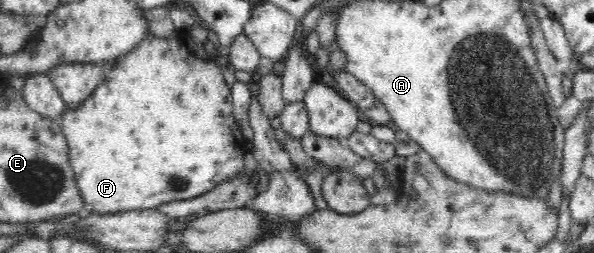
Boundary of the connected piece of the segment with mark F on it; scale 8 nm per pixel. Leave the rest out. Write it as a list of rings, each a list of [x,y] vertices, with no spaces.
[[[150,33],[133,51],[129,51],[107,65],[105,81],[98,85],[87,99],[75,107],[67,108],[62,113],[59,124],[68,143],[70,165],[74,171],[80,194],[84,202],[91,206],[93,213],[107,215],[121,213],[121,211],[153,210],[153,207],[159,207],[163,203],[195,199],[200,194],[211,191],[223,180],[234,178],[244,172],[243,157],[248,152],[248,148],[237,121],[235,121],[231,92],[223,78],[223,72],[223,68],[217,64],[215,57],[207,56],[203,44],[198,41],[193,46],[184,38],[183,34],[166,39],[158,38]]]

